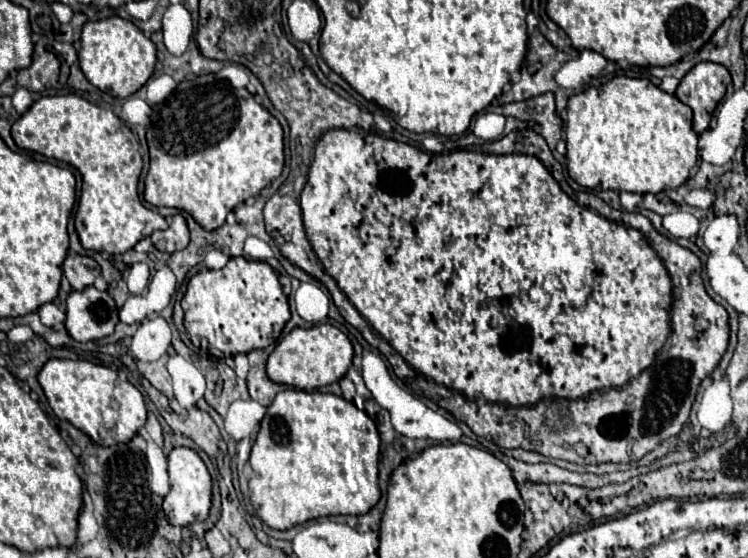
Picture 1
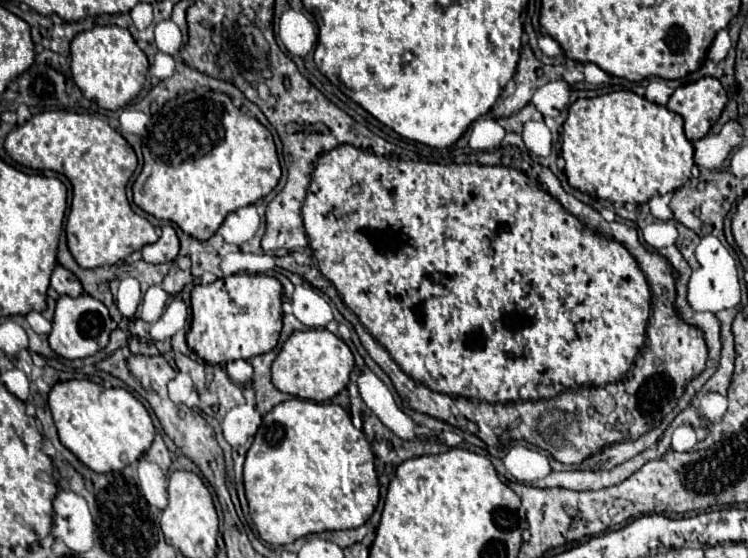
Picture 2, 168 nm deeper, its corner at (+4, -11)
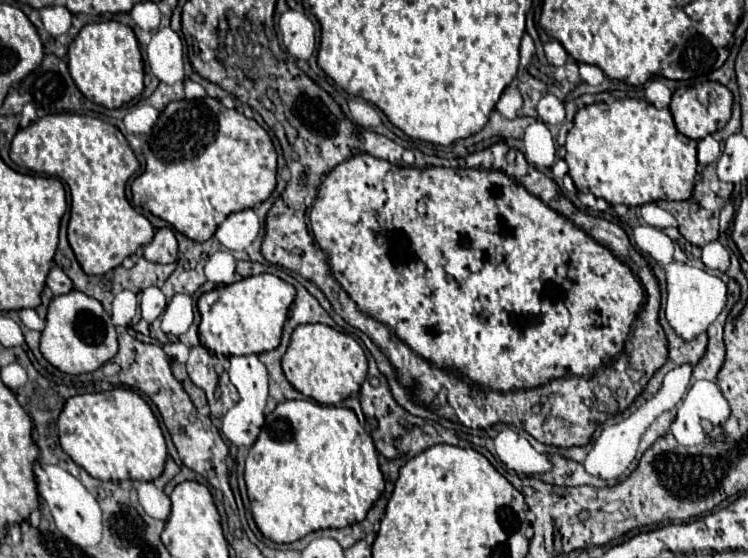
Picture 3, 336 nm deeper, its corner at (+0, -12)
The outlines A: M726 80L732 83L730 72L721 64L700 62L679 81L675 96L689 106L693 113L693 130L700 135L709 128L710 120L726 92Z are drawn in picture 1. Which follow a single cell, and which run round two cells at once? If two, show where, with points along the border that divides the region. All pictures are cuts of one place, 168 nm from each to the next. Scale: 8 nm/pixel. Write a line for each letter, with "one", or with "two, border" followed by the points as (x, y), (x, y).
A: one

